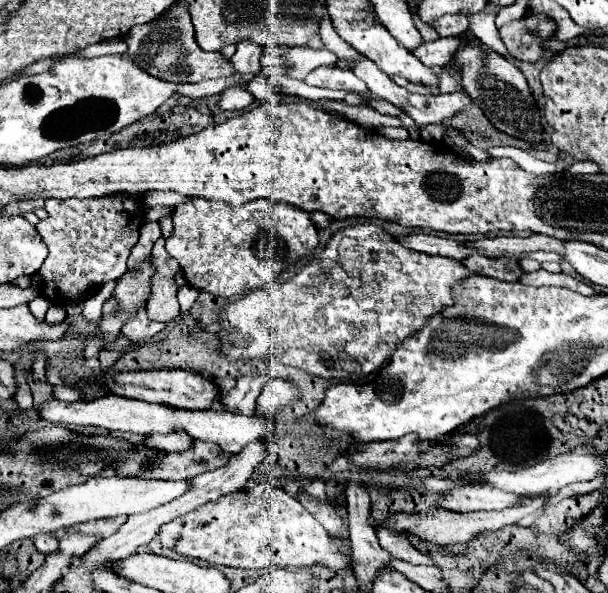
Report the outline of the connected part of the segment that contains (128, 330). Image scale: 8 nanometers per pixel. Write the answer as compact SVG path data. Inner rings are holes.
M139 306L137 312L133 316L127 318L127 322L123 324L121 332L127 340L131 340L133 344L141 342L141 340L147 340L151 336L155 336L157 332L161 332L165 328L165 324L159 324L159 322L151 322L147 318L147 306Z

